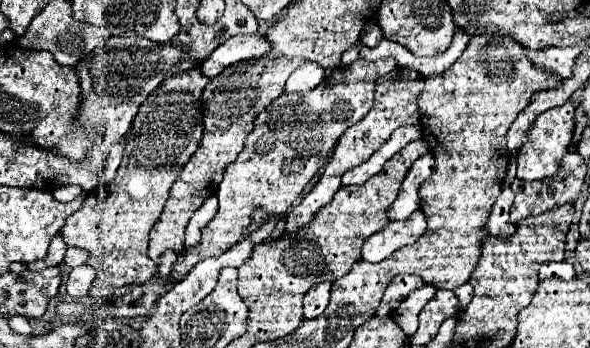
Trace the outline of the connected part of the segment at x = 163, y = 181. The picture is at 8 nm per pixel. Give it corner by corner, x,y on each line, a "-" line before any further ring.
189,68
189,70
181,70
177,74
167,76
139,106
139,112
131,124
131,130
123,138
125,152
123,152
123,160
115,180
111,184
99,186
93,192
89,192
83,206
75,214
71,214
69,220
65,220
65,226
61,228
61,236
65,244
85,248
89,252
89,264
97,268
97,276
89,290
93,298
107,300
109,294
113,294
115,290
131,284
149,282
157,274
157,264
147,256
149,230
157,222
175,178
179,178
183,166
199,148
199,142
203,136
201,94
207,84
209,84
209,78
201,74
199,68

